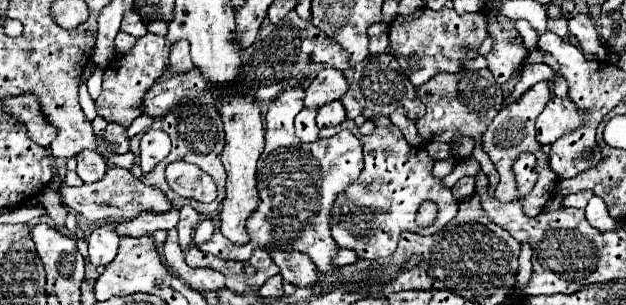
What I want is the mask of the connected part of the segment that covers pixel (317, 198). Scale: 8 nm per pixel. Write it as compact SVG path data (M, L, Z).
M299 86L285 90L277 100L269 104L265 118L265 150L257 166L259 206L255 214L247 218L247 234L251 234L251 242L247 242L245 246L235 246L221 234L219 228L215 228L213 236L199 246L203 252L209 252L223 260L245 262L257 248L299 250L313 260L321 276L341 270L333 264L339 246L335 246L335 240L331 238L329 220L337 194L353 184L355 176L359 176L363 170L363 148L359 138L349 130L341 130L333 138L303 144L293 130L293 120L303 108L303 96L303 88Z

